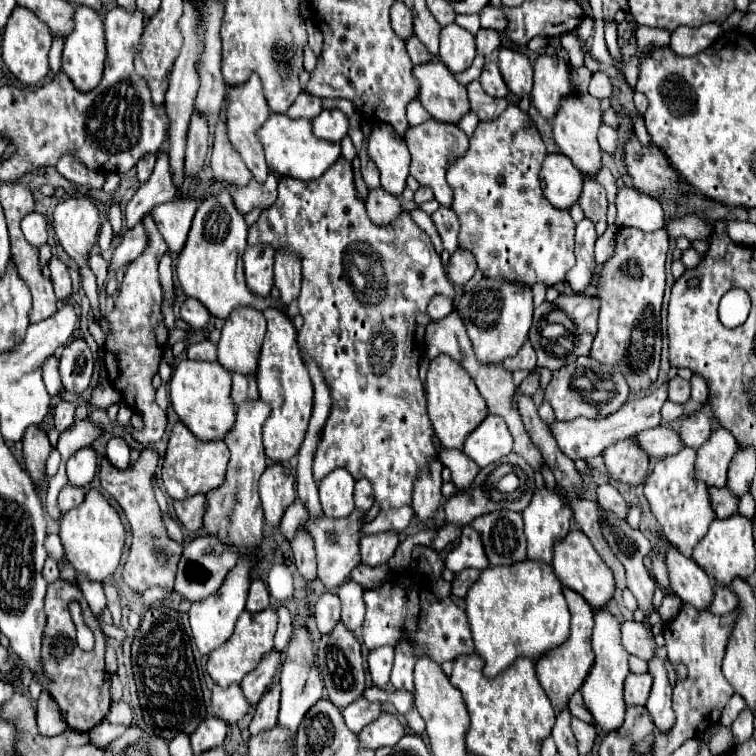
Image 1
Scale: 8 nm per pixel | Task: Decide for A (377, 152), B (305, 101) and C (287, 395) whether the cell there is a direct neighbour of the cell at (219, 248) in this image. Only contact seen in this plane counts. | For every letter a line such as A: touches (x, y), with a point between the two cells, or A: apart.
A: apart
B: apart
C: touches (274, 306)

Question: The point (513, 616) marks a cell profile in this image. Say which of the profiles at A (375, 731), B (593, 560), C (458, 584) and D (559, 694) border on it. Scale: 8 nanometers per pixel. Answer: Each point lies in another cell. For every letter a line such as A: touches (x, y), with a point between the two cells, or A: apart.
A: apart
B: touches (555, 575)
C: touches (470, 585)
D: touches (569, 628)

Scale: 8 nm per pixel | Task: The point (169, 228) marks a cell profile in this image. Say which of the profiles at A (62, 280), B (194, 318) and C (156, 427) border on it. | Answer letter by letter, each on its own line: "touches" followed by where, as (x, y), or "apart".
A: apart
B: apart
C: touches (159, 231)

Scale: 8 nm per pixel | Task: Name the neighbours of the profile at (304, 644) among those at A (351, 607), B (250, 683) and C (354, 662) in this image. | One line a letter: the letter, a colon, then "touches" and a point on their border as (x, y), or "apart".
A: apart
B: touches (281, 662)
C: touches (320, 675)

